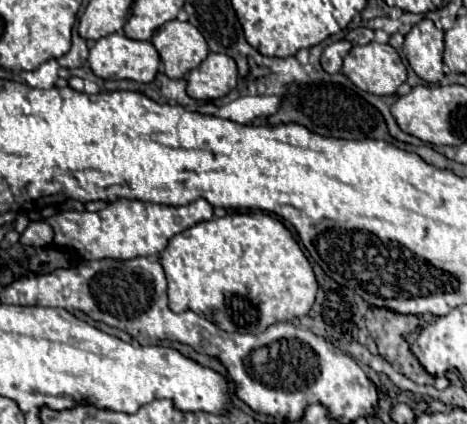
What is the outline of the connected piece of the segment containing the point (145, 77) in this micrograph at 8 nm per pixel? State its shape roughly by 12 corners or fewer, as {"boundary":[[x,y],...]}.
{"boundary":[[101,37],[89,65],[103,79],[149,83],[159,71],[151,41]]}

